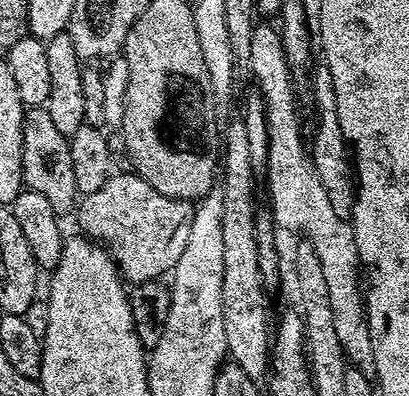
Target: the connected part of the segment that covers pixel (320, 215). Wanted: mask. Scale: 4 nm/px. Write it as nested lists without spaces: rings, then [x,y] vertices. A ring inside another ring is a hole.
[[[258,22],[251,33],[251,57],[248,70],[257,78],[256,90],[265,102],[268,121],[268,163],[265,172],[269,189],[269,210],[280,230],[297,231],[315,245],[319,266],[323,268],[327,290],[331,297],[331,314],[339,345],[343,345],[345,358],[364,375],[372,376],[375,349],[371,345],[369,318],[365,312],[363,294],[363,268],[355,245],[355,233],[350,220],[339,217],[328,201],[323,183],[315,173],[306,142],[301,137],[301,123],[297,120],[297,107],[293,104],[293,75],[283,53],[281,33],[276,26]]]

